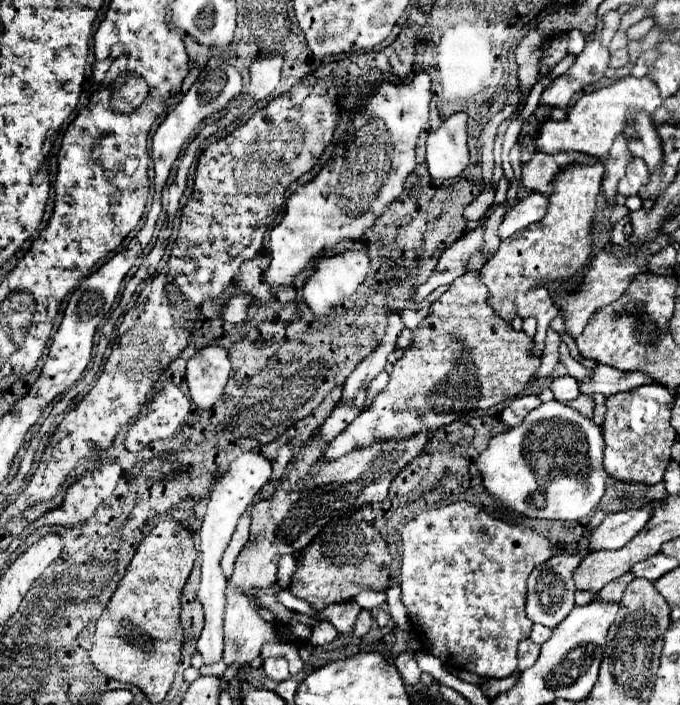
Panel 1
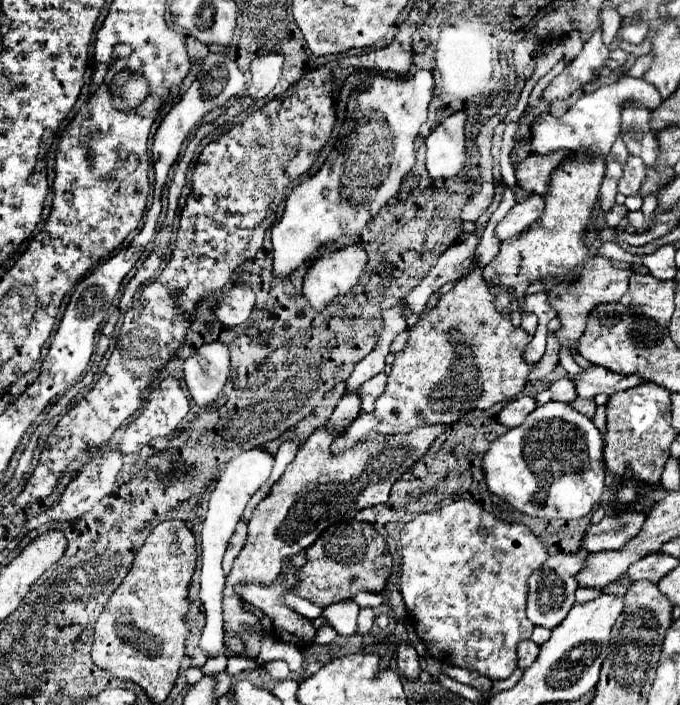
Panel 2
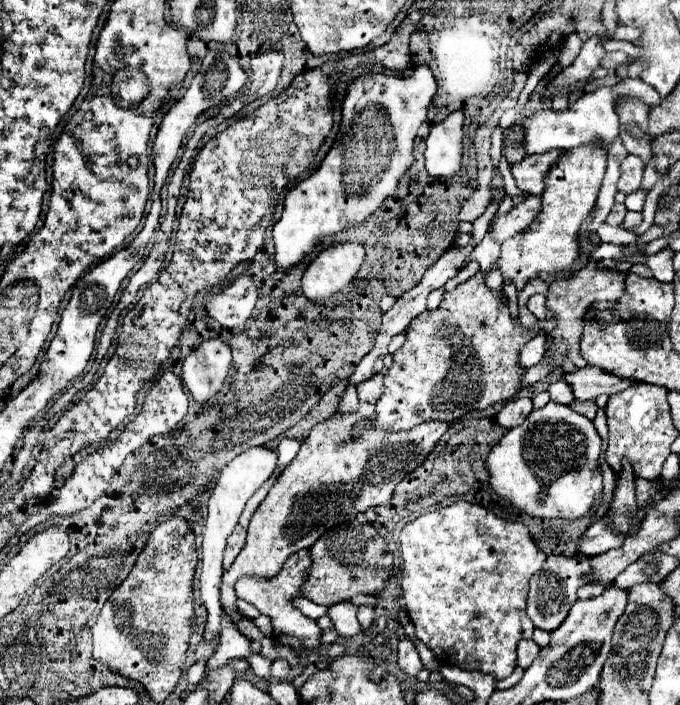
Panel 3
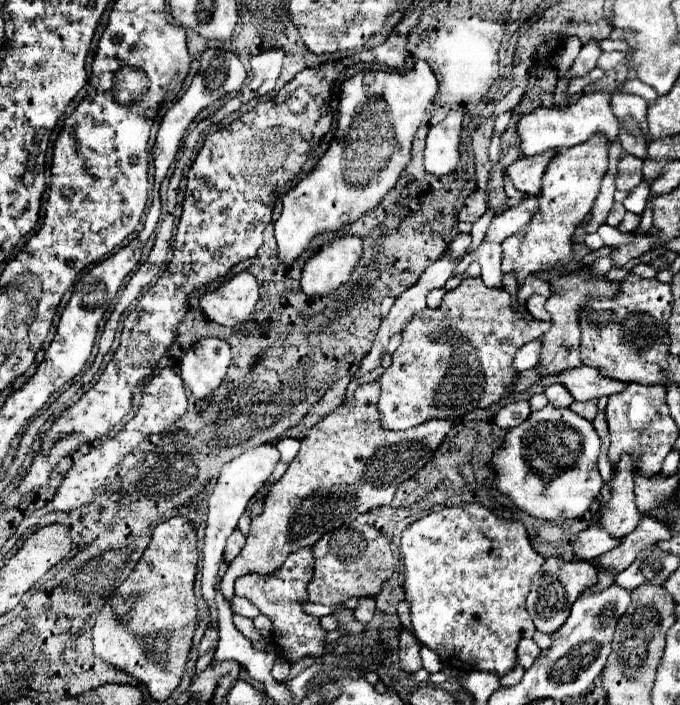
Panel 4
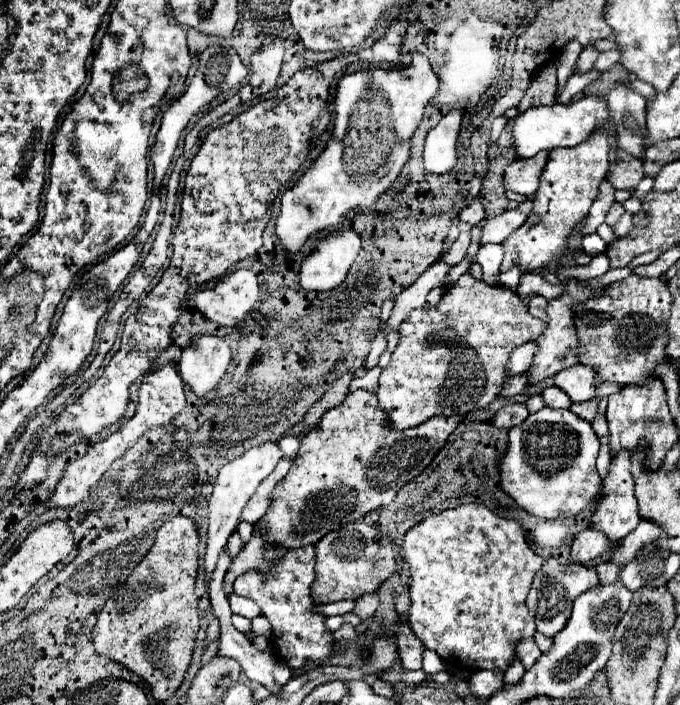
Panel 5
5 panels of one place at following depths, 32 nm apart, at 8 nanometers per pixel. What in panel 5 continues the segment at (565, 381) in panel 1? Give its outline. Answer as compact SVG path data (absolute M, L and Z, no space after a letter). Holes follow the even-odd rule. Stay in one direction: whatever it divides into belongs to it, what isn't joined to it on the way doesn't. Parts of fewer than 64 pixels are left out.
M558 386L544 388L542 396L546 400L546 406L552 406L552 408L570 408L570 404L572 404L568 394L562 388L558 388Z

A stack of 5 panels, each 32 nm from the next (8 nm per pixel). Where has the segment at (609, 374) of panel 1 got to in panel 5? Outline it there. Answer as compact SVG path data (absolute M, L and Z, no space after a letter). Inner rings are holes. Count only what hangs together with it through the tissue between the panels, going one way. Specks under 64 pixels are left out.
M582 364L566 368L554 376L554 384L564 388L564 392L568 392L572 402L586 402L596 396L604 398L622 390L622 384L616 384L616 382L594 384L594 380L596 380L596 372Z

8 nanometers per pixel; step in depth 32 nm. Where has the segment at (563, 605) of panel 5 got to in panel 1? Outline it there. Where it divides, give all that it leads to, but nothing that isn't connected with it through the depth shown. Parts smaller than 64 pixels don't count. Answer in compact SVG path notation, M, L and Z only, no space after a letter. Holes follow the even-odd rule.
M586 552L556 554L544 564L540 564L538 568L534 568L534 572L528 578L528 602L526 602L526 616L532 622L544 624L548 628L556 628L570 614L570 610L574 608L574 592L576 592L572 572L574 568L578 568L584 556Z

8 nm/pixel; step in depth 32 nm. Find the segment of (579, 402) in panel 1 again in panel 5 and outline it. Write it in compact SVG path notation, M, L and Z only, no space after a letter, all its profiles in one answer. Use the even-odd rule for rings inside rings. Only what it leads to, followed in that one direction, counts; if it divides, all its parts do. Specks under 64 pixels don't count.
M592 398L588 402L580 402L580 404L572 404L570 410L576 412L580 418L592 422L596 418L596 414L598 414L598 398Z

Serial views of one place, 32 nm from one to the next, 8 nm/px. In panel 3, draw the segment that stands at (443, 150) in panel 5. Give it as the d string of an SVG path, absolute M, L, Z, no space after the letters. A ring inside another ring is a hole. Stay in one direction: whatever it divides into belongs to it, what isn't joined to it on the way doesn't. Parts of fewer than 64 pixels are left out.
M452 112L444 122L434 124L428 138L426 138L426 170L434 178L450 178L462 168L462 124L464 112Z

